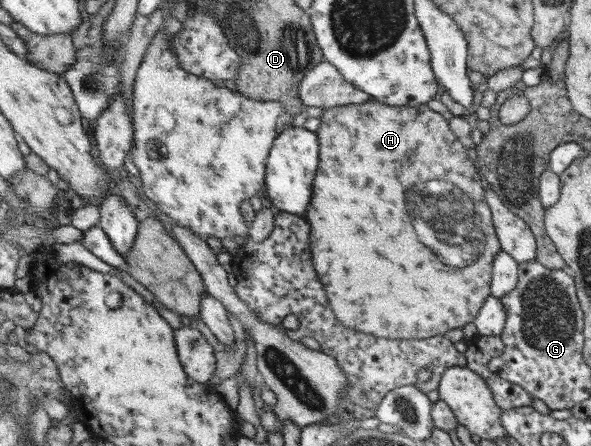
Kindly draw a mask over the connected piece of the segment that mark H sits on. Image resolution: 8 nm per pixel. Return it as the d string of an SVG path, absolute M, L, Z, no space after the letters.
M371 99L363 104L354 104L354 105L340 105L338 107L332 107L323 110L323 116L320 117L321 123L316 130L316 133L319 135L319 140L321 143L320 146L320 173L316 177L316 189L314 189L314 199L312 199L312 205L308 209L308 221L312 225L312 259L314 259L314 265L316 265L316 271L318 271L318 277L323 283L324 290L330 299L335 315L340 319L340 322L344 326L358 330L358 332L364 332L366 334L376 336L378 338L386 340L422 340L429 339L441 334L444 334L447 331L452 331L452 329L461 329L464 325L468 323L473 323L480 314L480 311L483 309L488 297L492 296L491 283L493 280L493 265L495 263L496 256L500 253L501 241L499 240L499 235L495 230L495 224L493 221L493 211L491 206L486 200L485 193L488 190L486 181L482 176L482 173L476 167L477 162L470 159L467 147L458 139L458 136L452 131L451 125L449 124L449 119L446 119L444 115L440 115L436 111L432 111L428 105L425 103L412 107L410 105L394 106L388 105L382 101L376 99Z

